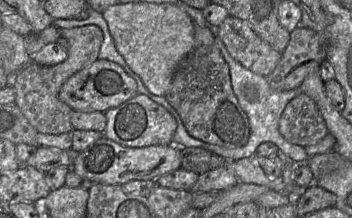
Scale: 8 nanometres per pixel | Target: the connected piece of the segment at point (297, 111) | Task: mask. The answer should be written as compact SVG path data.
M304 93L285 107L278 130L289 143L303 148L316 144L329 133L315 102Z

